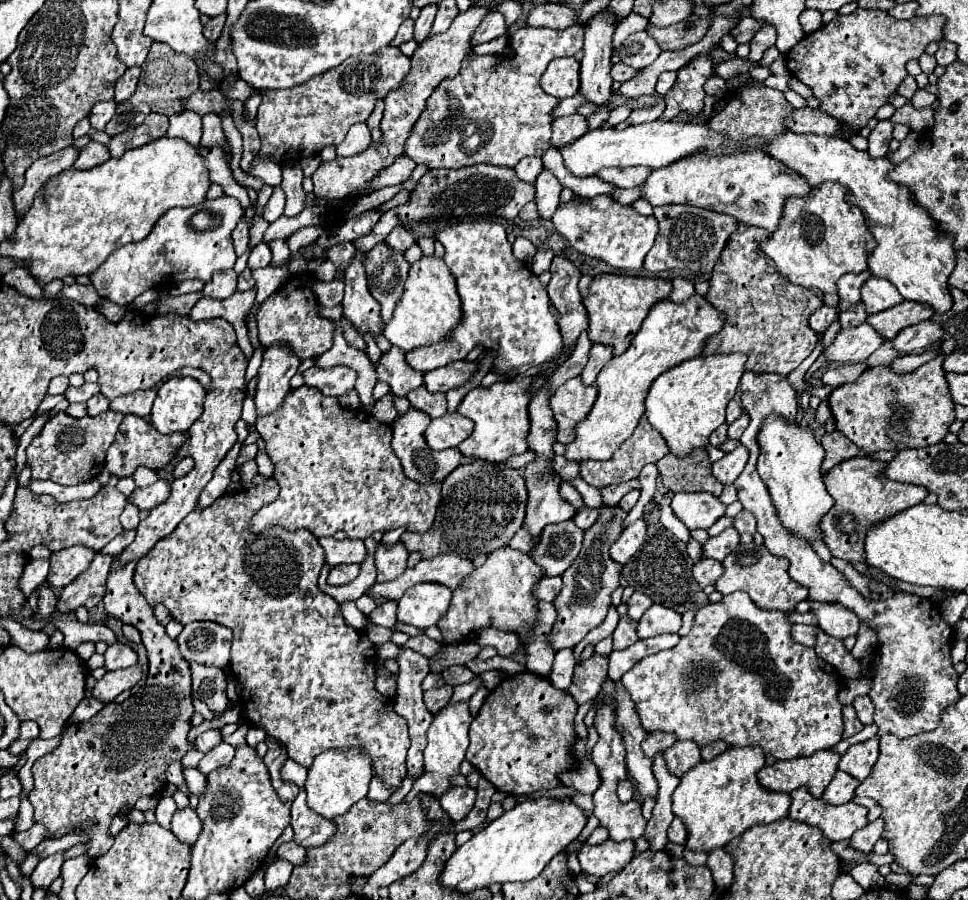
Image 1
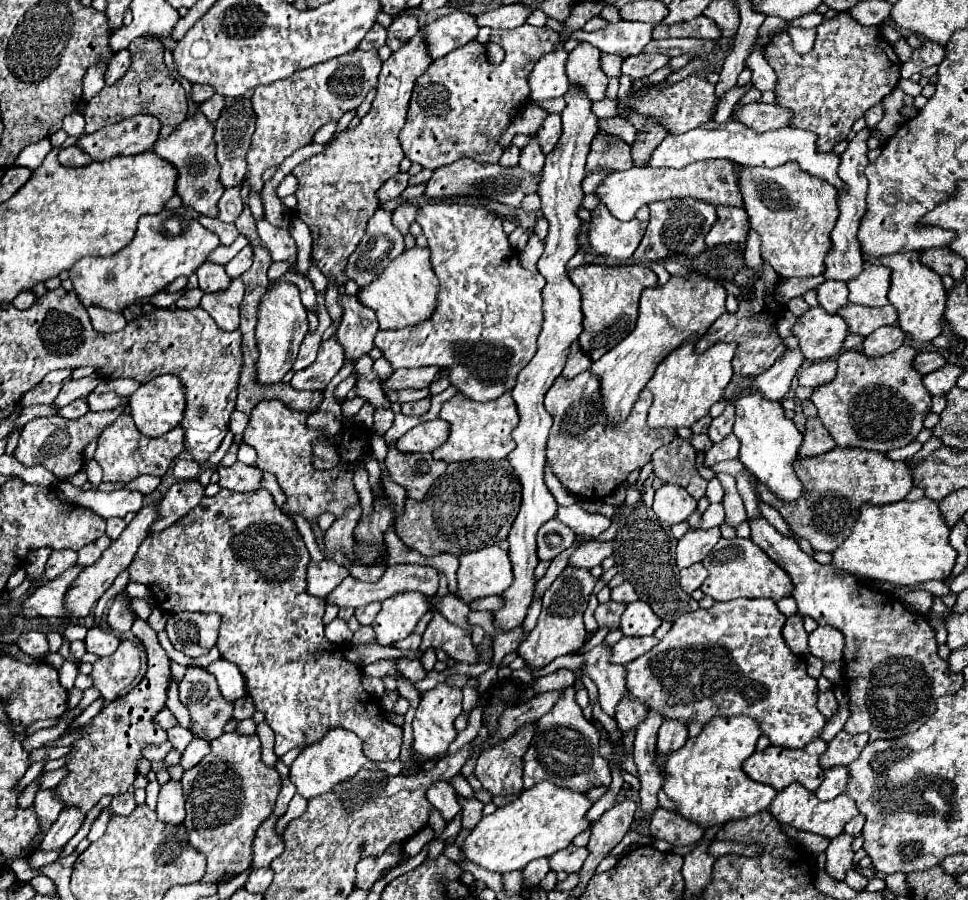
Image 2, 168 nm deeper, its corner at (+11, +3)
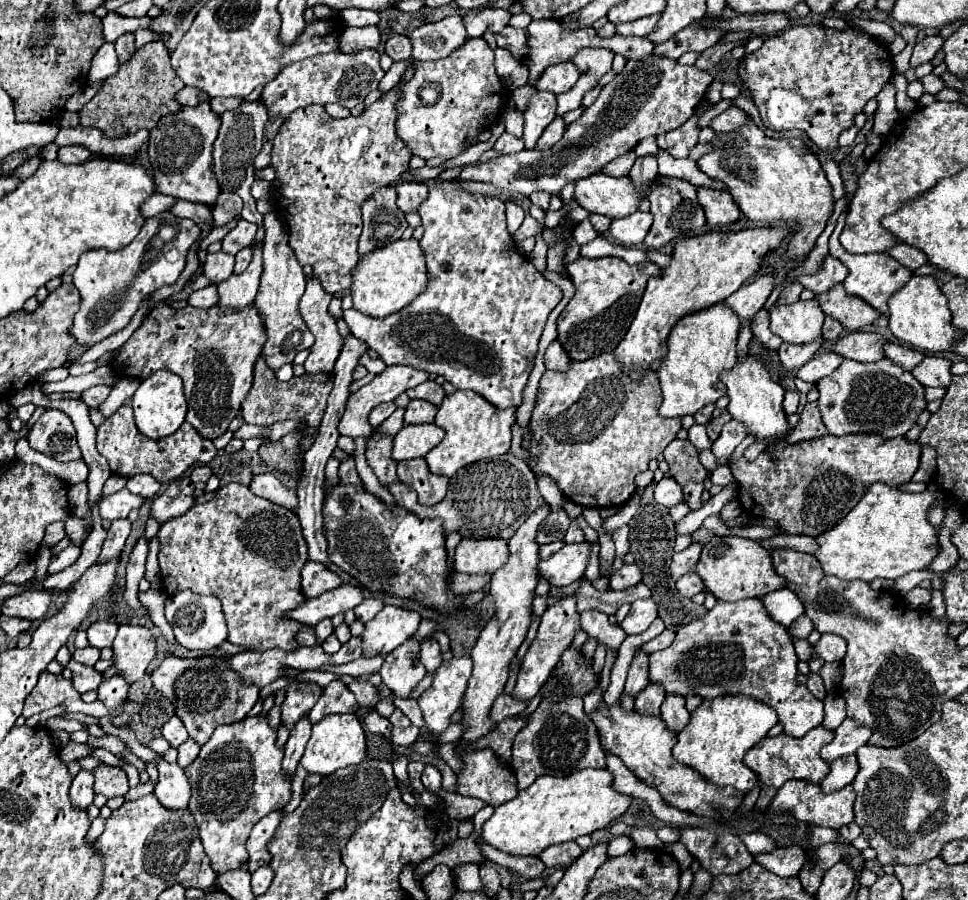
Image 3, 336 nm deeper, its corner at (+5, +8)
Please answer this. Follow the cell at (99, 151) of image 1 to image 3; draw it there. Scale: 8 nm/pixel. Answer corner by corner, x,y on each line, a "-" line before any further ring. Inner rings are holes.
63,146
59,148
59,160
63,164
81,164
91,158
91,152
85,146

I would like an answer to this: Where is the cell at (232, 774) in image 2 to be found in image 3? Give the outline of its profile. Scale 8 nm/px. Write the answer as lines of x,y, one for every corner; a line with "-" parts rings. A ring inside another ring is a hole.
265,716
243,718
241,722
219,726
211,740
201,746
195,762
185,768
191,784
189,812
195,816
199,838
217,874
237,870
249,860
245,842
251,828
271,810
283,808
291,798
291,780
281,774
283,748
275,746
275,738
277,734
269,728
-
249,762
253,770
251,788

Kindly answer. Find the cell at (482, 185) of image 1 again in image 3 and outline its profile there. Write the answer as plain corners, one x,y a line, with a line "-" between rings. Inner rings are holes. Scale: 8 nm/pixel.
655,56
629,60
625,70
619,72
613,82
603,86
599,98
583,112
583,116
567,126
567,134
551,150
523,150
481,164
465,164
459,180
493,184
505,192
523,196
537,190
559,194
565,184
599,172
613,158
633,150
639,140
677,130
693,116
699,102
703,102
711,82
713,76
709,72
695,66
681,66
677,60

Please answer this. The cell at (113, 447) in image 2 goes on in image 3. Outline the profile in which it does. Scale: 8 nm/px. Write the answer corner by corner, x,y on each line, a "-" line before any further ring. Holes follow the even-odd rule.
129,404
121,406
115,416
107,418
99,428
97,428
97,450
101,456
107,458
109,468
117,476
135,476
135,474
151,474
159,482
171,482
177,476
181,476
189,466
197,464
207,464
209,460
215,458
217,450
211,440
199,438
191,424
183,422
177,432
165,438
147,438
137,430
137,424
133,420
133,408

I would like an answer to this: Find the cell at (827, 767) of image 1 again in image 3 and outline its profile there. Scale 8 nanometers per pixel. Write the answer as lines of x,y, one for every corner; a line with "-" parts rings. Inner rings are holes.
817,726
815,730
811,730
809,734
805,734
801,738
791,738
787,734
779,734
775,738
767,736
745,754
745,764
755,774
759,774
761,782
765,782
767,786
773,786
773,788
781,788
787,780
793,780
793,778
819,784
829,774
829,764
821,760
819,752
831,740
833,740
833,732
825,730
823,726

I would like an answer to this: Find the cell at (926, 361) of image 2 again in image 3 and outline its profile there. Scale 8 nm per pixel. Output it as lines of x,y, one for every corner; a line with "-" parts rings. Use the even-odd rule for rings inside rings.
891,344
885,348
885,356
889,360
893,360
895,364
899,364
901,368
905,370
913,370
915,366
919,366
925,358
923,352
919,350
913,350
913,348
905,348
905,346
899,346
899,344

